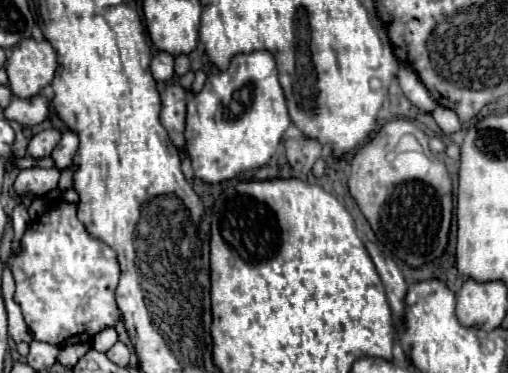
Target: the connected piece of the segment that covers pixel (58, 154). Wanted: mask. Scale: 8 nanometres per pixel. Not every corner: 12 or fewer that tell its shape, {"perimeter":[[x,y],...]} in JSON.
{"perimeter":[[64,130],[52,152],[58,170],[72,166],[78,134]]}

